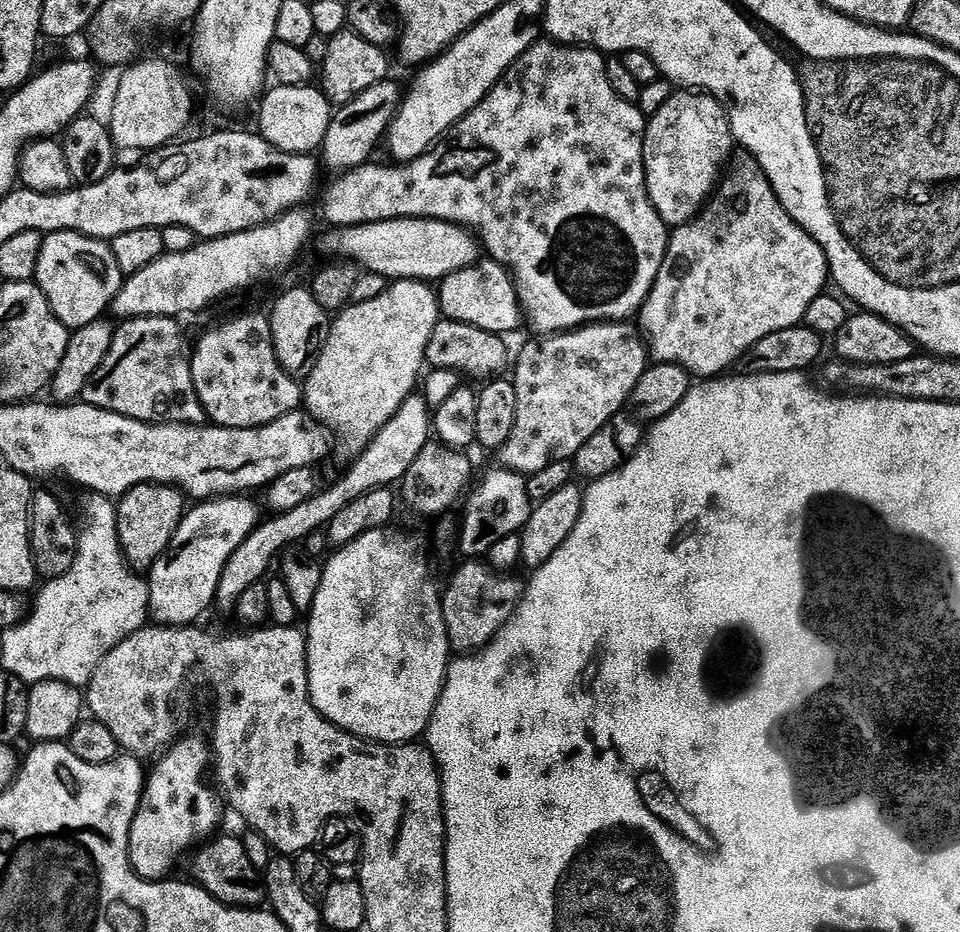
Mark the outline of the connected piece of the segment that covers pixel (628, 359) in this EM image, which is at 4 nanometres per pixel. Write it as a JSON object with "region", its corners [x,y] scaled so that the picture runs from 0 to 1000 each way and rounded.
{"region":[[[622,345],[619,348],[609,348],[606,352],[597,352],[590,356],[581,356],[578,358],[567,358],[563,365],[554,365],[542,378],[542,383],[536,383],[535,395],[538,391],[538,403],[535,402],[535,411],[538,422],[540,423],[540,448],[535,453],[535,462],[531,466],[531,470],[527,470],[527,479],[519,482],[521,489],[520,497],[524,501],[530,502],[532,506],[540,506],[543,511],[551,513],[558,506],[570,502],[571,498],[581,497],[583,495],[595,495],[602,483],[606,483],[606,479],[613,471],[619,470],[619,466],[623,466],[623,461],[627,461],[627,457],[631,457],[631,453],[635,453],[635,448],[647,445],[651,441],[655,427],[660,423],[660,414],[665,414],[665,410],[669,406],[669,401],[677,393],[677,374],[664,349],[658,345]]]}

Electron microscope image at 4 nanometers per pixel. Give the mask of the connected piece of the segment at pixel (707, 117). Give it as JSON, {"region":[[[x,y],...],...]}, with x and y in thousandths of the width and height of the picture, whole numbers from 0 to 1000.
{"region":[[[701,98],[694,112],[674,130],[671,147],[675,211],[693,240],[717,240],[729,231],[764,163],[763,136],[753,114],[736,99]]]}

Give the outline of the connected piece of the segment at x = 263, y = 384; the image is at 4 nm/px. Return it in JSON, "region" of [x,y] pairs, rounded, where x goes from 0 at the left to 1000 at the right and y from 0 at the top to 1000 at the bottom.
{"region":[[[254,335],[251,339],[246,339],[243,343],[233,343],[230,348],[225,348],[205,369],[202,369],[202,377],[198,382],[200,388],[200,405],[202,406],[202,418],[213,437],[213,445],[224,458],[227,459],[268,459],[274,455],[285,453],[294,448],[294,444],[302,444],[314,437],[317,428],[317,418],[314,409],[307,403],[303,403],[298,396],[290,388],[288,377],[285,376],[285,363],[283,362],[283,344],[278,338],[271,335]]]}

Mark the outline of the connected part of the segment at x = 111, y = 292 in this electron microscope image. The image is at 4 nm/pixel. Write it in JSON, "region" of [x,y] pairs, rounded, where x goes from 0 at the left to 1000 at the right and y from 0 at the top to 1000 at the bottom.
{"region":[[[52,249],[46,253],[35,304],[48,315],[54,335],[71,353],[78,354],[105,342],[116,332],[130,299],[109,259],[83,249]]]}

